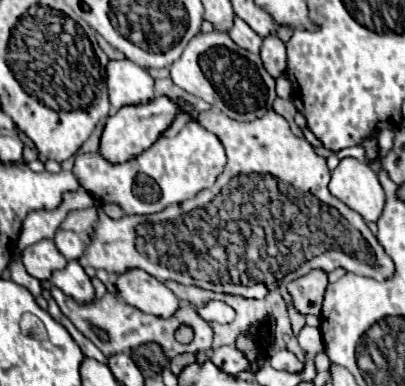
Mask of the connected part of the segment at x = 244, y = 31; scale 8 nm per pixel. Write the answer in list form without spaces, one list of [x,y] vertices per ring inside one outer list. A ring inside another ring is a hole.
[[[234,16],[234,24],[232,24],[232,30],[228,30],[228,34],[230,34],[230,38],[232,38],[240,48],[258,54],[260,44],[262,44],[262,38],[260,38],[242,18]]]

